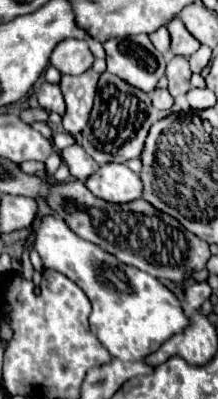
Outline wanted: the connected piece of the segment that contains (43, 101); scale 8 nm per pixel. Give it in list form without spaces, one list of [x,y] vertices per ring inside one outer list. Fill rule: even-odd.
[[[43,83],[41,89],[37,91],[37,99],[39,99],[39,107],[43,107],[47,111],[55,111],[59,115],[65,113],[65,101],[63,101],[59,85]]]

